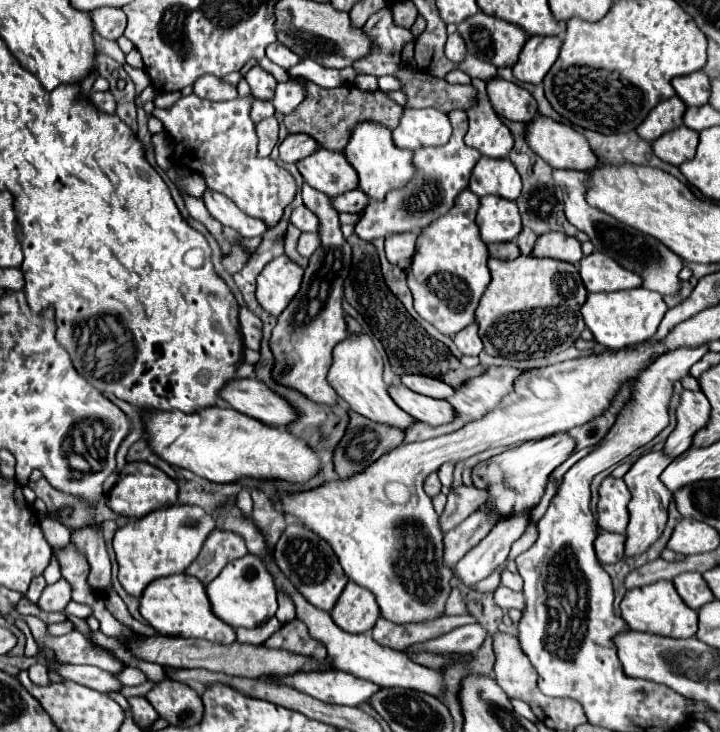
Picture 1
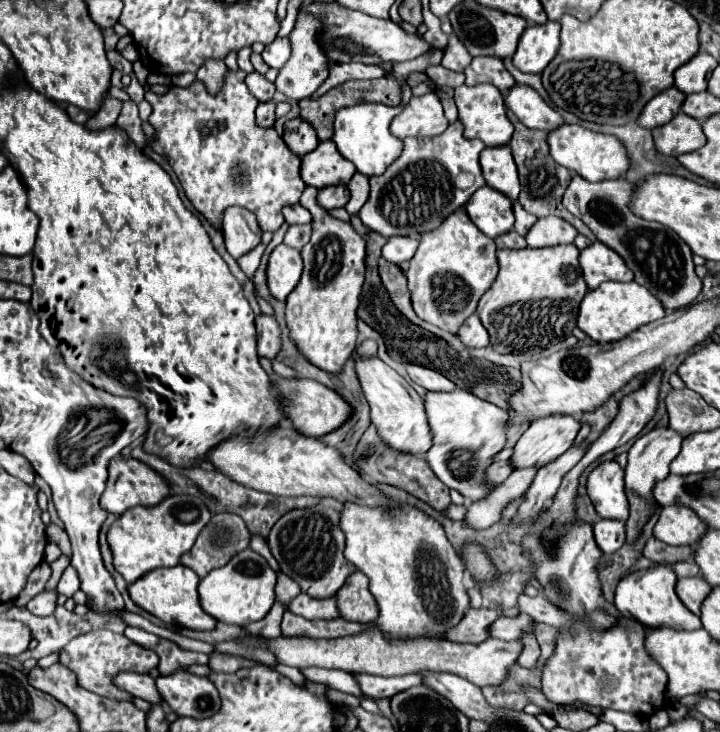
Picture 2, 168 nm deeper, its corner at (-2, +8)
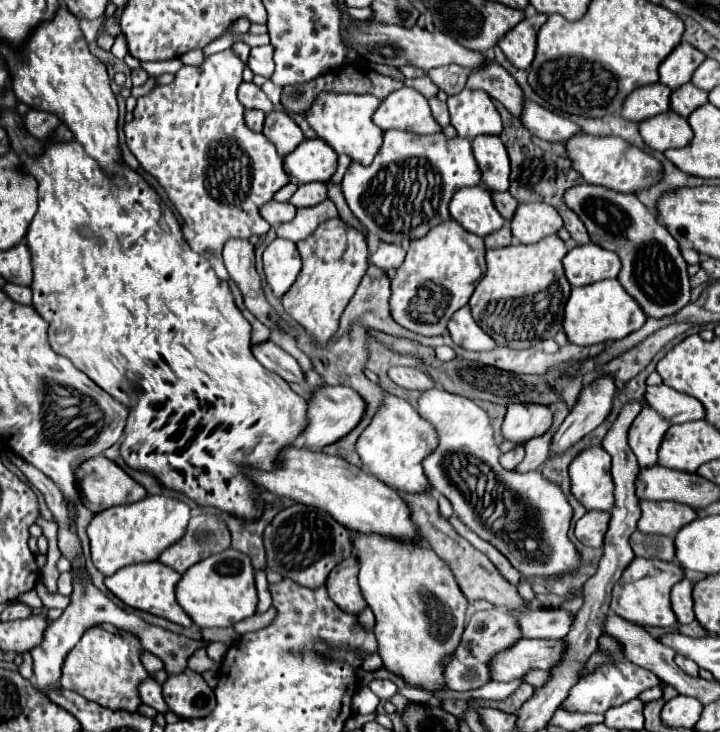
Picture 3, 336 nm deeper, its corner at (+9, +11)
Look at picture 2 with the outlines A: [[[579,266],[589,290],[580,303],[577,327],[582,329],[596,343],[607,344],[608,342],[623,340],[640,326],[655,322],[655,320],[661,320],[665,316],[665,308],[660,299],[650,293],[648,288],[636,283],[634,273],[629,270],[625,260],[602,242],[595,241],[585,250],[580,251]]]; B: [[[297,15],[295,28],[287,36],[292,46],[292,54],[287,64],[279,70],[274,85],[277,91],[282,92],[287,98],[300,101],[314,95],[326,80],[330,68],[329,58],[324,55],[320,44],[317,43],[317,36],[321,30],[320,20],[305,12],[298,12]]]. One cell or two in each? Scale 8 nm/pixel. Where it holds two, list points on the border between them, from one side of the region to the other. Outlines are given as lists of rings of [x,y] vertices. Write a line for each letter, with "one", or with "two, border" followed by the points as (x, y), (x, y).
A: two, border (633, 281), (607, 280), (589, 289)
B: one

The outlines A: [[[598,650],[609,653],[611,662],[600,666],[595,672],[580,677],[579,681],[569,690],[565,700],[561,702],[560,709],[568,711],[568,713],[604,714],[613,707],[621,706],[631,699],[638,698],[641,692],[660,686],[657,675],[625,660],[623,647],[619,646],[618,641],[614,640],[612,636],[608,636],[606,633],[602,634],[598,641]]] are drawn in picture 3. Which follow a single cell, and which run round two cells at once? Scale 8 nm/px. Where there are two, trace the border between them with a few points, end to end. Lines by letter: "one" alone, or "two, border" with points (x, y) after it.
A: one

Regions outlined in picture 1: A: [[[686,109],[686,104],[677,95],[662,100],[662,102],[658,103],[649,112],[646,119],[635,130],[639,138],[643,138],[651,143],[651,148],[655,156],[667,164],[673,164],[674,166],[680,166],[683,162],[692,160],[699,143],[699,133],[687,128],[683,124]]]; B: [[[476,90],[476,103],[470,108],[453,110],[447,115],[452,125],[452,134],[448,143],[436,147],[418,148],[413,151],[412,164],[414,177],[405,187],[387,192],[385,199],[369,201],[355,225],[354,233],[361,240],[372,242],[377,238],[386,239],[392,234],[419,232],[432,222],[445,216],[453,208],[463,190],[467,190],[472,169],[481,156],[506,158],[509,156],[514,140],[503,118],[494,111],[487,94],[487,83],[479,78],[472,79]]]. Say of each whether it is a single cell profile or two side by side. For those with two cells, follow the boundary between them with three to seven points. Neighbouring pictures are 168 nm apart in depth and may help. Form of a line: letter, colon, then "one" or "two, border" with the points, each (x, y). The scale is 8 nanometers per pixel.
A: two, border (682, 124), (662, 133), (650, 142)
B: two, border (466, 111), (468, 126), (463, 140), (483, 155)

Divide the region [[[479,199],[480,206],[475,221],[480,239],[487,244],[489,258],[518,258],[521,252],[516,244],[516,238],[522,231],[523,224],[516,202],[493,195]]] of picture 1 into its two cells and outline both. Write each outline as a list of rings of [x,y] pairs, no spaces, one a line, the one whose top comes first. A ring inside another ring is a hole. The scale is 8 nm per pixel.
[[[493,195],[479,199],[480,206],[475,221],[482,242],[488,245],[516,241],[523,228],[516,202]]]
[[[516,241],[491,243],[487,245],[489,258],[513,260],[521,255]]]

